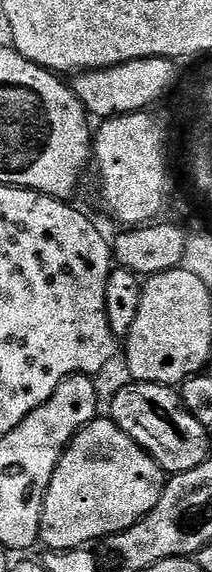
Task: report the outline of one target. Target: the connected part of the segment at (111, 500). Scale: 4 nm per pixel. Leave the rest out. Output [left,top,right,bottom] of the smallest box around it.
[40,416,166,551]

